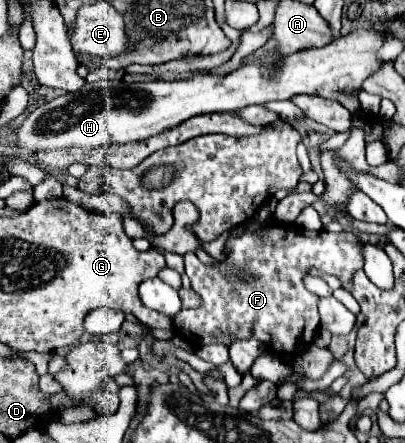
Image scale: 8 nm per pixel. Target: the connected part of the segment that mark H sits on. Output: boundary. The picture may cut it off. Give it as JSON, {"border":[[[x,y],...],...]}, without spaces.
{"border":[[[377,28],[355,30],[347,36],[337,38],[327,48],[307,50],[307,52],[297,52],[297,54],[285,56],[277,64],[275,80],[263,80],[259,68],[243,66],[223,78],[203,74],[203,76],[195,76],[191,80],[175,80],[175,82],[141,84],[141,82],[109,80],[109,82],[85,84],[79,92],[57,96],[57,98],[45,102],[43,106],[35,108],[17,128],[17,146],[35,154],[41,150],[47,152],[47,150],[61,150],[61,148],[101,148],[101,146],[109,146],[109,144],[127,144],[127,142],[145,140],[159,132],[175,128],[177,124],[185,122],[191,116],[211,114],[211,112],[237,112],[251,104],[267,104],[271,100],[289,100],[295,94],[313,94],[313,96],[333,98],[333,100],[339,100],[343,106],[347,106],[355,114],[355,112],[359,112],[359,102],[351,100],[351,96],[347,100],[343,100],[341,96],[335,96],[335,92],[351,92],[351,88],[361,88],[361,84],[383,66],[383,60],[377,58],[375,52],[383,46],[385,40],[387,40],[387,34],[383,30],[377,30]]]}

